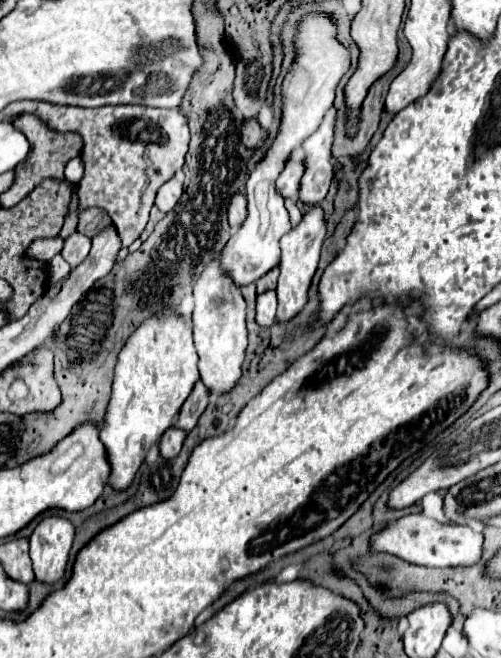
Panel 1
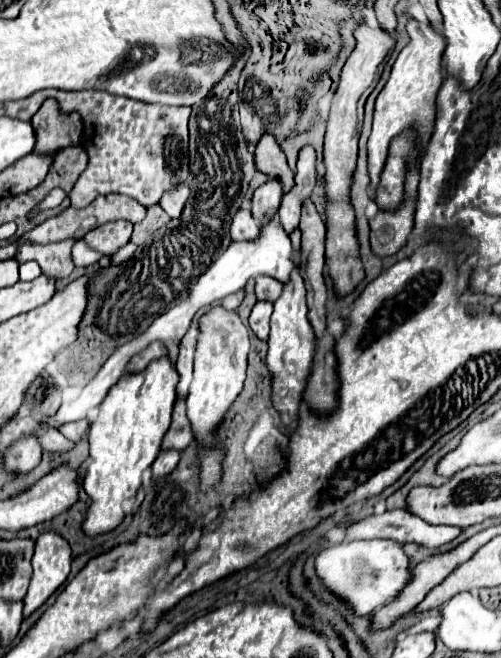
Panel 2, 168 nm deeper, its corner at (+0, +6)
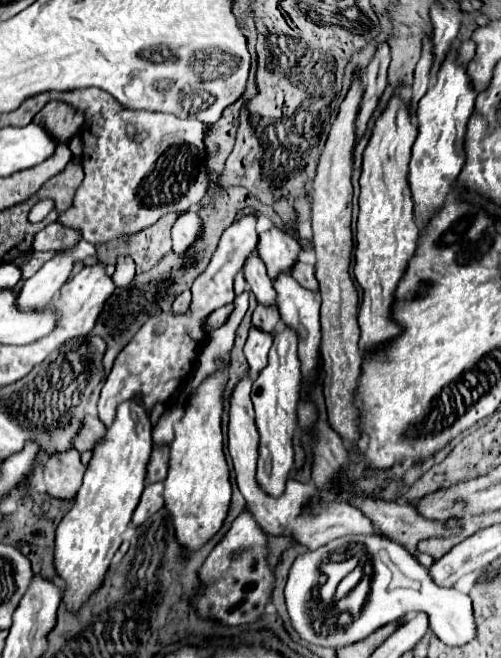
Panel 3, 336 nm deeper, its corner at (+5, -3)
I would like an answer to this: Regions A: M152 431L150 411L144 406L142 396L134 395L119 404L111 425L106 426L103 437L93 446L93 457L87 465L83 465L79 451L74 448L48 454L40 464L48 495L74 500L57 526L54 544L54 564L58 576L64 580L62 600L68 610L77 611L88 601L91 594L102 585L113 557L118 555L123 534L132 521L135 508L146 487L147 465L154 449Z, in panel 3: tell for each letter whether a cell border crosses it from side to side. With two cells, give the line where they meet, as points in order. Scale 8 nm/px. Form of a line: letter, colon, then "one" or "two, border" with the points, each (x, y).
A: two, border (86, 465), (80, 486), (73, 499)

